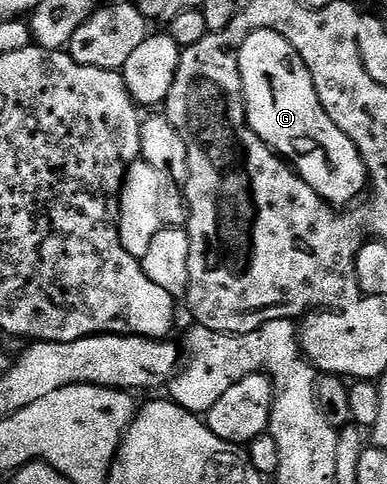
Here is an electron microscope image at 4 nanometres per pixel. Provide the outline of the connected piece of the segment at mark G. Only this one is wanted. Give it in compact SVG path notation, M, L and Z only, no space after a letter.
M239 55L242 106L247 108L246 124L280 159L289 164L305 185L309 185L309 189L321 196L323 202L336 209L354 204L354 199L365 191L369 183L366 165L357 145L353 145L353 141L349 141L349 137L345 137L345 133L341 133L341 129L337 129L337 125L329 119L329 114L325 113L318 100L317 89L293 91L295 87L305 89L299 87L297 65L295 73L281 71L277 75L269 75L273 67L265 69L261 63L265 61L245 59L245 55Z

